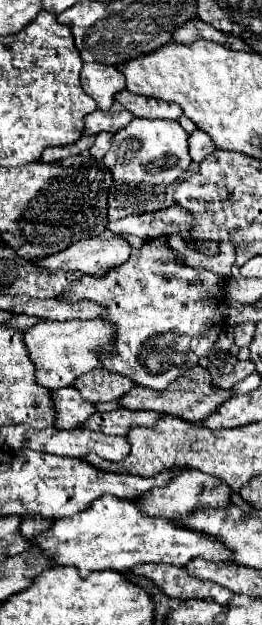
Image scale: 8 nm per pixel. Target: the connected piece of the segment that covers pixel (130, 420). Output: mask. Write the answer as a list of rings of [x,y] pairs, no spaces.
[[[114,410],[114,412],[98,412],[94,414],[84,428],[98,430],[104,434],[114,436],[126,436],[130,432],[130,426],[154,426],[158,418],[164,418],[164,414],[158,412],[134,412],[134,410]]]

